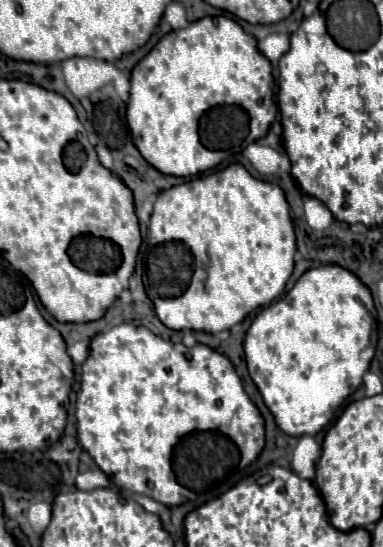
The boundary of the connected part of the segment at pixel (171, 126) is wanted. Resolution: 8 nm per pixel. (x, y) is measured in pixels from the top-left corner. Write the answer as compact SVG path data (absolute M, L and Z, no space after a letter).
M206 16L186 28L172 30L132 68L132 88L126 104L126 124L132 132L132 142L142 158L162 174L186 178L212 170L266 136L276 118L272 82L270 62L258 52L256 40L232 18Z

